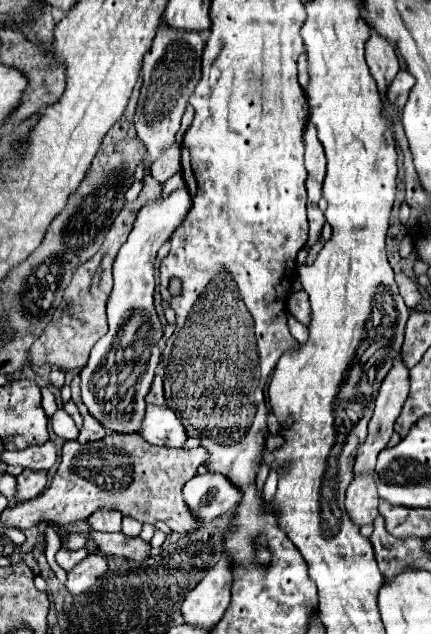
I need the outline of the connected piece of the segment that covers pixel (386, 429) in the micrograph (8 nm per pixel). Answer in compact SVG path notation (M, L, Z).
M396 354L394 358L394 364L390 368L390 372L386 374L382 386L380 386L380 392L378 392L378 398L376 398L376 408L374 408L374 416L370 420L370 426L368 426L368 436L366 436L366 442L358 448L358 454L356 454L356 466L354 466L354 472L360 474L360 472L374 472L374 466L376 466L376 456L380 450L386 448L392 432L394 432L394 422L396 418L400 416L400 410L402 410L402 404L406 402L408 398L408 388L410 388L410 376L408 376L408 368L402 360L402 354Z

